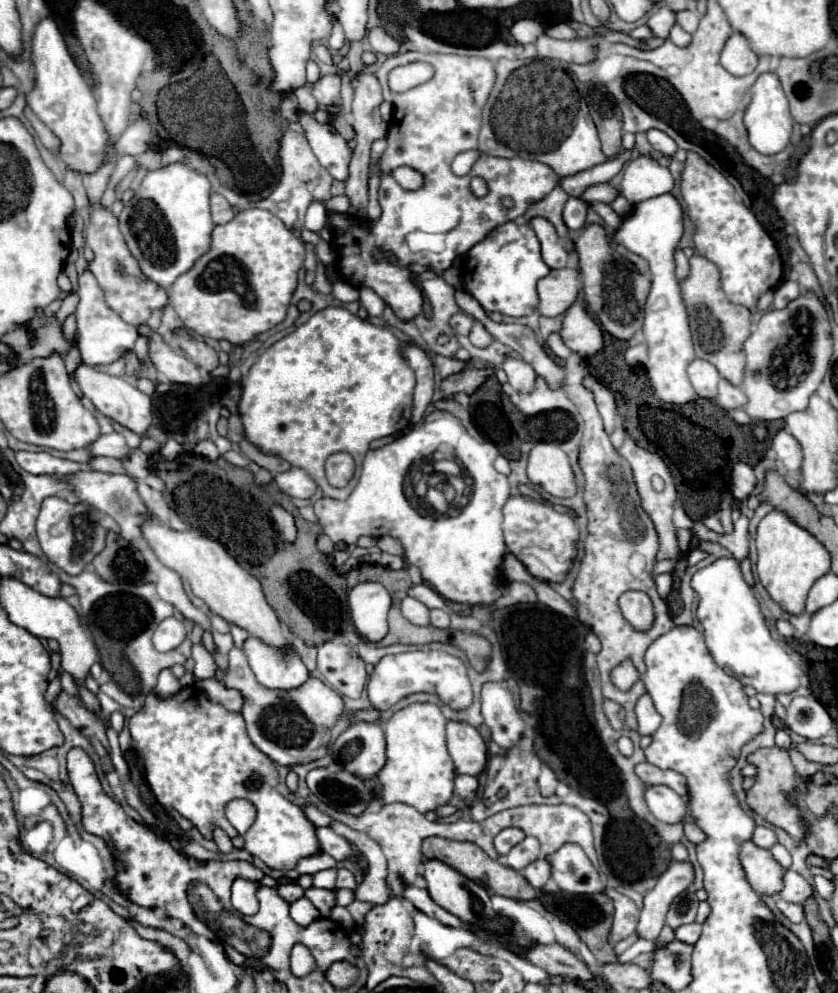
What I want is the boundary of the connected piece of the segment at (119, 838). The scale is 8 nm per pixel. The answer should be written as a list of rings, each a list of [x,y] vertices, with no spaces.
[[[73,748],[67,756],[67,770],[69,770],[71,784],[81,800],[81,806],[83,806],[85,830],[95,836],[101,836],[101,832],[105,832],[109,844],[115,848],[117,860],[123,866],[123,868],[119,868],[117,886],[129,896],[131,902],[135,902],[139,906],[147,906],[147,908],[163,908],[171,918],[183,920],[195,934],[207,936],[209,930],[205,928],[203,922],[199,922],[195,918],[195,914],[187,902],[187,886],[191,882],[205,882],[217,894],[217,898],[223,902],[223,906],[229,912],[235,912],[229,902],[233,880],[237,876],[249,878],[249,880],[259,880],[259,878],[263,878],[263,872],[259,868],[251,866],[249,862],[205,860],[205,862],[199,862],[199,866],[193,864],[189,858],[175,852],[167,840],[159,838],[153,830],[149,830],[143,824],[129,818],[125,814],[125,810],[103,792],[99,778],[95,774],[95,768],[89,766],[89,762],[93,762],[93,760],[89,758],[89,754],[83,748]]]

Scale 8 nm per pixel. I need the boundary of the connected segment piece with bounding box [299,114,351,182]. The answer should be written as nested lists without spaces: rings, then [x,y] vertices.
[[[303,114],[299,124],[303,126],[303,132],[319,162],[329,170],[335,180],[345,182],[351,148],[343,140],[343,136],[331,124],[317,122],[313,114]]]

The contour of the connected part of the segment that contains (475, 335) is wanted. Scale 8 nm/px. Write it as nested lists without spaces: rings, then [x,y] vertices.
[[[475,320],[473,330],[471,330],[471,334],[469,334],[469,340],[471,340],[473,346],[477,346],[477,348],[487,348],[487,346],[493,342],[493,336],[487,332],[487,328],[485,328],[481,322]]]

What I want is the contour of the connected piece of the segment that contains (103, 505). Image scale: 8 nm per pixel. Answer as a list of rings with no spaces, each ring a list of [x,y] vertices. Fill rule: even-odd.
[[[79,472],[75,476],[71,476],[71,484],[75,486],[75,494],[95,506],[97,510],[103,510],[105,514],[109,514],[111,518],[115,518],[121,526],[121,536],[131,540],[131,538],[137,538],[137,528],[141,524],[141,512],[147,510],[147,506],[143,504],[135,484],[131,478],[123,476],[123,474],[107,474],[107,472]],[[135,530],[135,532],[131,532]]]

